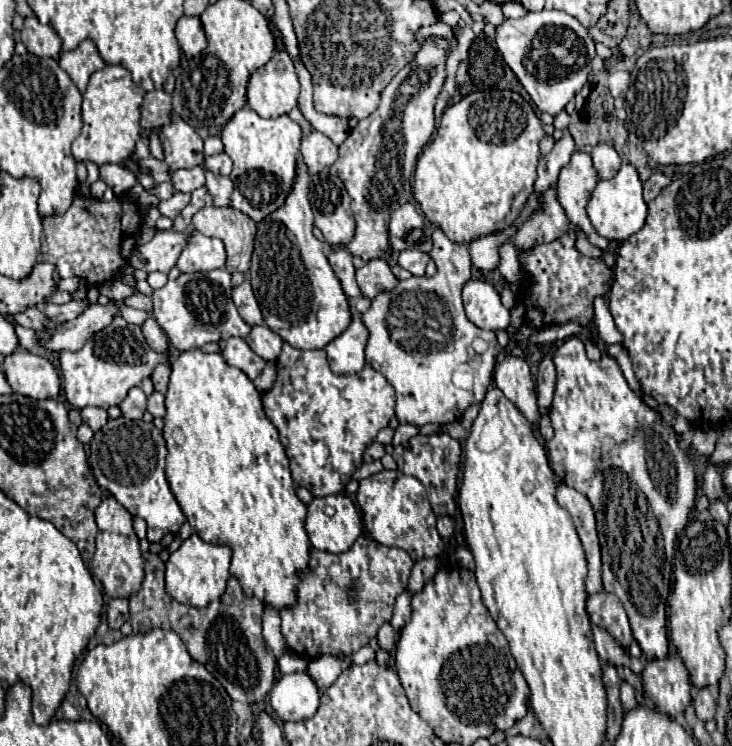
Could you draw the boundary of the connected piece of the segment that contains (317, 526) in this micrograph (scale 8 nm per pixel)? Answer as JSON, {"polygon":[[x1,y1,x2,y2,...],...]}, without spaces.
{"polygon":[[333,494,333,496,325,496,325,498,315,498,307,506,307,510,309,512,307,512,305,530,309,534,311,546,317,550,331,552,331,554,347,552,353,546,353,542,363,534,363,520,347,494]]}

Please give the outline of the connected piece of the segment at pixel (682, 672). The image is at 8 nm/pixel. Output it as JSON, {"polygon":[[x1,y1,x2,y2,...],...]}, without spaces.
{"polygon":[[679,656,649,660,641,674,645,696,659,712,677,718,691,704,691,680]]}

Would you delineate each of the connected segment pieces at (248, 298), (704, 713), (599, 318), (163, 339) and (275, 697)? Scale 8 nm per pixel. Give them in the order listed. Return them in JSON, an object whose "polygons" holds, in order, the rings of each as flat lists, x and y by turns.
{"polygons":[[[245,280,243,284,233,288,233,302,235,302,237,310,239,310,239,316,243,316,243,320,249,326,261,326,263,324,263,316,261,316,257,300,253,296,249,280]],[[701,688,693,700,693,706,695,706,695,712,697,712,697,718,707,722,715,716,715,698,709,694,707,688]],[[595,298,595,328,605,344,623,344,623,336,613,324,613,316,607,308,605,298]],[[147,316,147,320,143,322,141,330,143,330,143,336,145,336,147,344,149,344,153,350,157,350,157,352,167,352,167,348,169,348,167,336,165,336,165,332,159,328,159,324,157,324,157,320,155,320,153,316]],[[305,670,285,674,274,684,270,703,275,714,284,722,307,720,319,710,321,690]]]}

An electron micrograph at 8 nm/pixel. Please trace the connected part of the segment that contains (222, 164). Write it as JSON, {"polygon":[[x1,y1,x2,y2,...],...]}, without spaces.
{"polygon":[[221,152,221,154,215,154,215,156,209,156,205,160,205,168,209,168,211,172,215,174,223,174,223,176,229,176,231,174,231,158]]}

